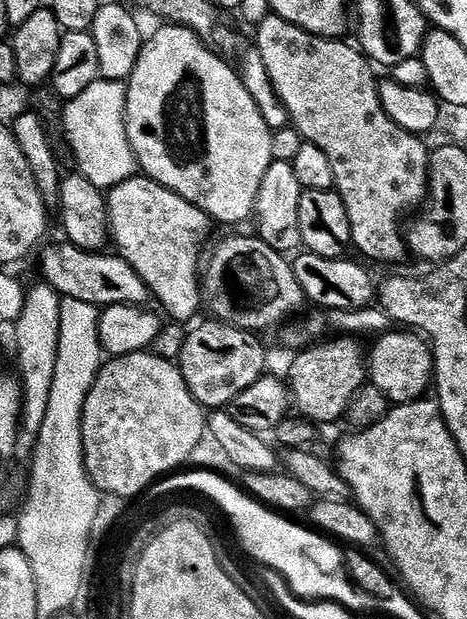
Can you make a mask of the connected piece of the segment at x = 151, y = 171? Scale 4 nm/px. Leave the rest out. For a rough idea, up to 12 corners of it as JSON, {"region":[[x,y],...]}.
{"region":[[161,26],[127,81],[140,171],[253,215],[273,165],[238,69]]}

